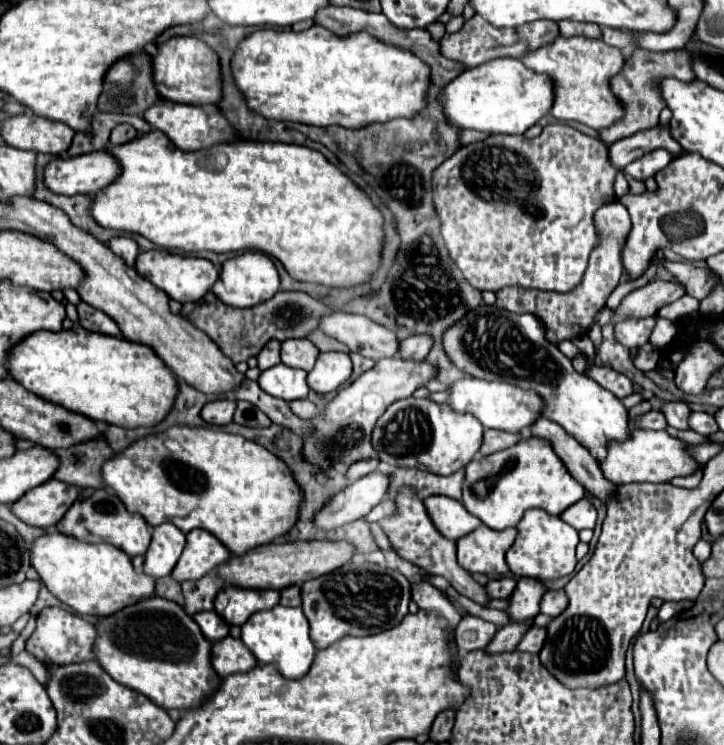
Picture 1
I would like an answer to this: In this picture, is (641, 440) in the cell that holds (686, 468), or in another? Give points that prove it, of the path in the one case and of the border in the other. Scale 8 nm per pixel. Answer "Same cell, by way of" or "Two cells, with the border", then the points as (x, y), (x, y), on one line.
Same cell, by way of (682, 471), (678, 466), (654, 453)

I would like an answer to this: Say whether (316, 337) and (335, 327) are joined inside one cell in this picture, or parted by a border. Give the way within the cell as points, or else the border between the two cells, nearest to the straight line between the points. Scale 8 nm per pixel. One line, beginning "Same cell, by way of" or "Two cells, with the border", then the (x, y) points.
Two cells, with the border (319, 330), (346, 344), (351, 352)

